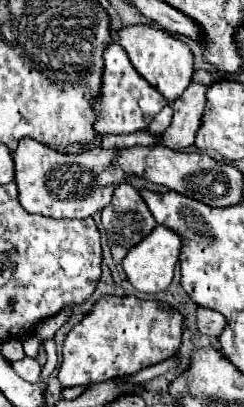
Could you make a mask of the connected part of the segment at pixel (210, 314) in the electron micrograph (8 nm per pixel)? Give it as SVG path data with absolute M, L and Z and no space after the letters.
M198 308L198 330L206 336L216 336L222 334L226 326L226 318L222 314L218 314L216 310L210 308Z

